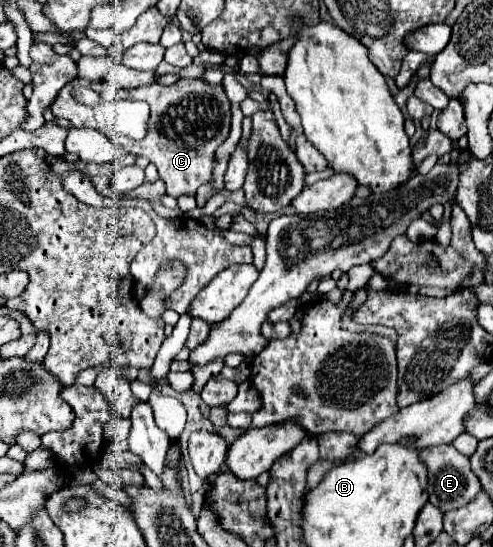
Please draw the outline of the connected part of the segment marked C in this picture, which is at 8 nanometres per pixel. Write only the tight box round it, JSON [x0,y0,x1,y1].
[117,79,231,197]

